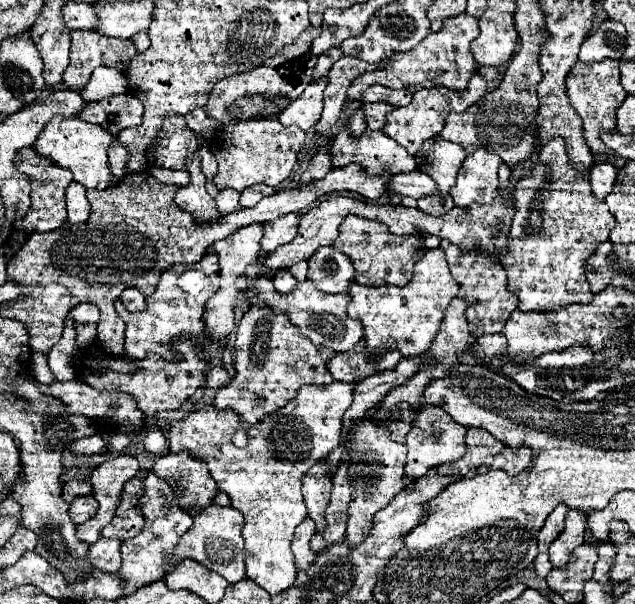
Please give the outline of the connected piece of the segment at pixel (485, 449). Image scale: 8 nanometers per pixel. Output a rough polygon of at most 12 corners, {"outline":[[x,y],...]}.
{"outline":[[467,428],[461,460],[437,468],[441,476],[465,478],[479,466],[491,466],[505,448],[483,428]]}

